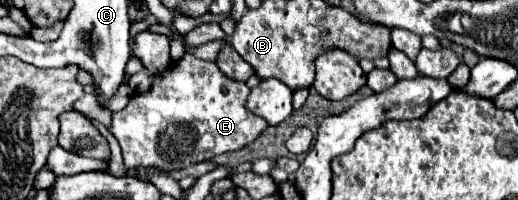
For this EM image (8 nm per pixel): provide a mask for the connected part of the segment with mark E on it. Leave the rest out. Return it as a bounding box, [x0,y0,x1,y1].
[110,55,268,171]

